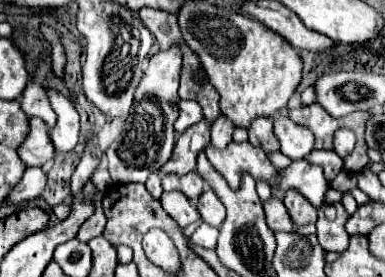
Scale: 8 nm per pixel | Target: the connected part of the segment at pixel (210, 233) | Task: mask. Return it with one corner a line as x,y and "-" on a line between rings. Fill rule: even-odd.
201,223
199,229
191,235
191,243
201,245
205,249
215,249
217,237
219,237
219,229
215,229
215,227
207,225
207,223

